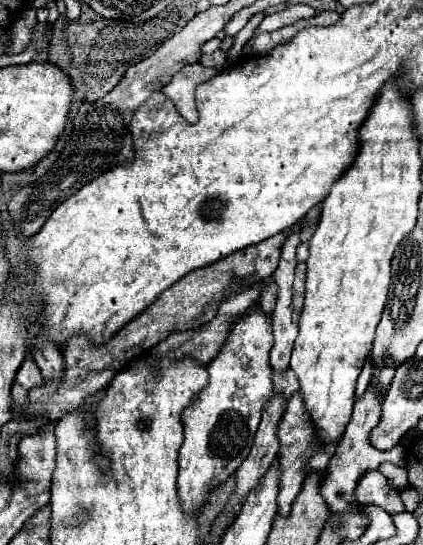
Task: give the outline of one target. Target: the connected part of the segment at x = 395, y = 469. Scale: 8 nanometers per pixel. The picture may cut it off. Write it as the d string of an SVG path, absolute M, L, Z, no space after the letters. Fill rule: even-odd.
M381 463L379 471L395 485L395 489L405 489L407 487L407 471L405 467L399 467L399 465L393 465L393 463Z

